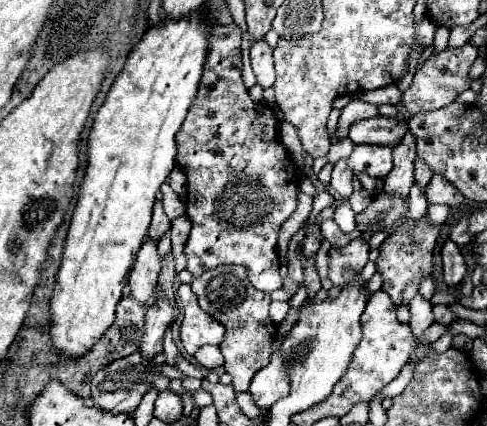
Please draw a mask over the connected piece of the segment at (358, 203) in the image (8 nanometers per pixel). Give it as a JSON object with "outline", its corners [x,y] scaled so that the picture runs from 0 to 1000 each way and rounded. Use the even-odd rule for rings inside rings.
{"outline":[[[745,444],[745,453],[737,453],[737,448],[725,453],[725,458],[717,462],[717,477],[721,477],[721,491],[725,491],[729,500],[741,500],[741,495],[749,495],[749,491],[758,486],[762,467],[766,467],[766,458]]]}

